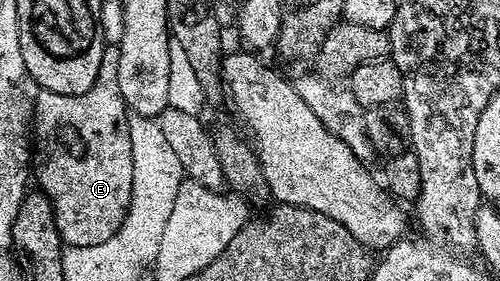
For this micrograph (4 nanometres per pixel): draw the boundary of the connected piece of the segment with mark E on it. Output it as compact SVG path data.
M114 42L107 43L106 49L104 50L104 54L102 55L102 61L100 62L100 74L96 78L96 82L91 88L87 90L87 92L85 92L84 94L80 94L79 96L56 94L55 92L47 91L35 95L34 122L32 125L32 140L34 143L32 148L32 176L35 181L38 179L37 187L52 202L52 206L54 207L54 217L56 218L56 230L60 234L60 238L62 239L62 243L63 245L65 245L65 247L71 248L72 246L100 246L100 242L108 242L108 238L112 238L113 236L115 236L115 234L122 229L123 224L126 223L128 219L128 213L131 211L130 183L132 182L132 138L130 137L130 117L131 113L128 111L126 103L124 102L124 94L120 94L120 50L118 49L118 44Z

